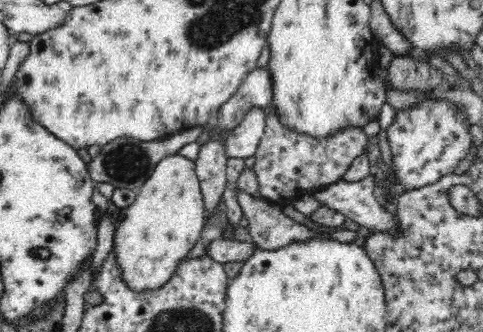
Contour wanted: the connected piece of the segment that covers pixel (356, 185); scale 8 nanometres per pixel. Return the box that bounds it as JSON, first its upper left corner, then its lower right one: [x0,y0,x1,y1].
[312,175,400,234]

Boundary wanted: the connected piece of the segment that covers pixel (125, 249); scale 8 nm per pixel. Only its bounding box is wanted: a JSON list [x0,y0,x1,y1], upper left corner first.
[113,153,207,293]

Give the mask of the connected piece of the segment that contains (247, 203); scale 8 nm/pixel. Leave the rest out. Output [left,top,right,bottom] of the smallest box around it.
[236,188,358,250]

